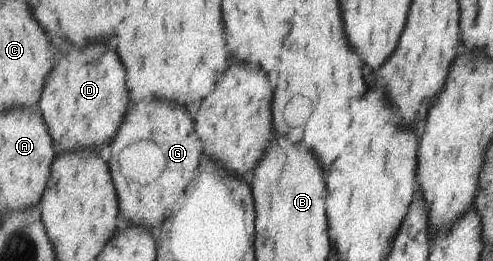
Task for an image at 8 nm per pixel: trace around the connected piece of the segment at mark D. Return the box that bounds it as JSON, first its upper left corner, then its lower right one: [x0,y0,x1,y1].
[40,42,128,155]

